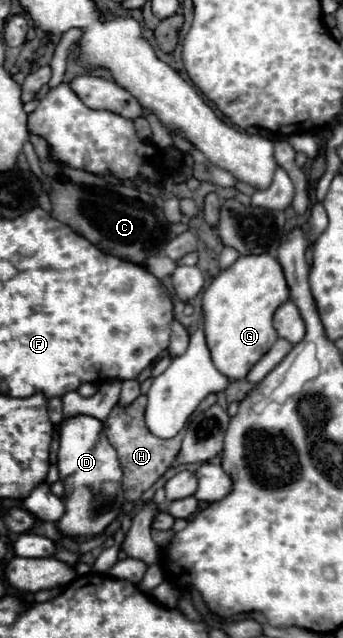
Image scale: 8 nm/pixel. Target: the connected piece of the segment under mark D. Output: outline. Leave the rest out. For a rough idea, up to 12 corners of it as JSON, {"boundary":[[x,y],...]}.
{"boundary":[[103,423],[59,425],[65,535],[101,533],[121,511],[121,467]]}

